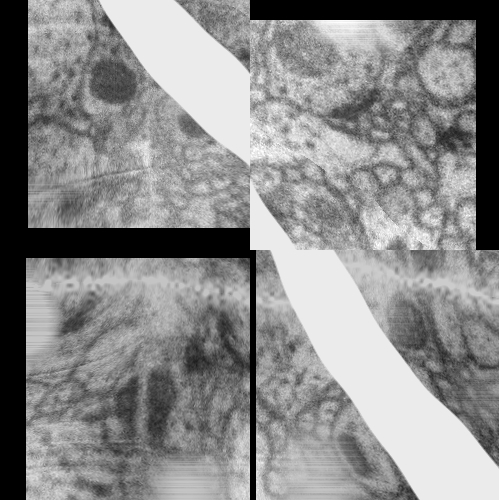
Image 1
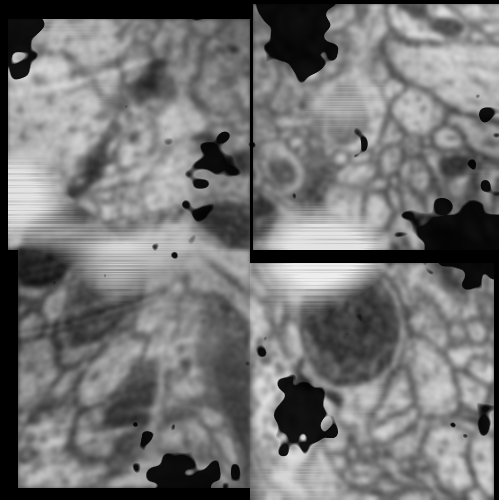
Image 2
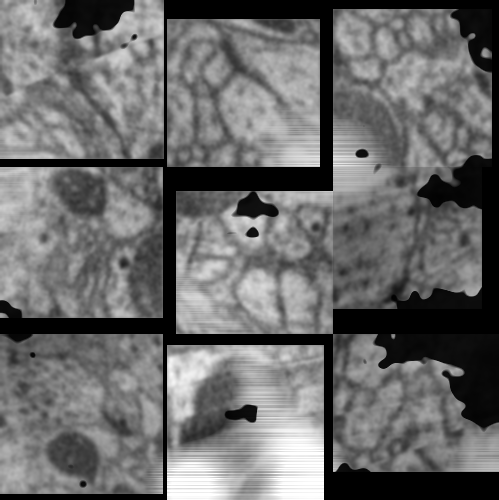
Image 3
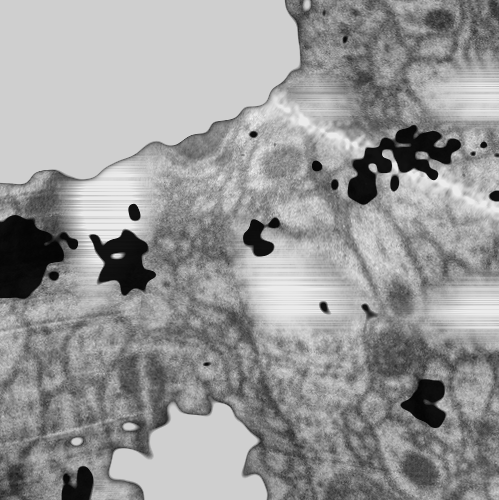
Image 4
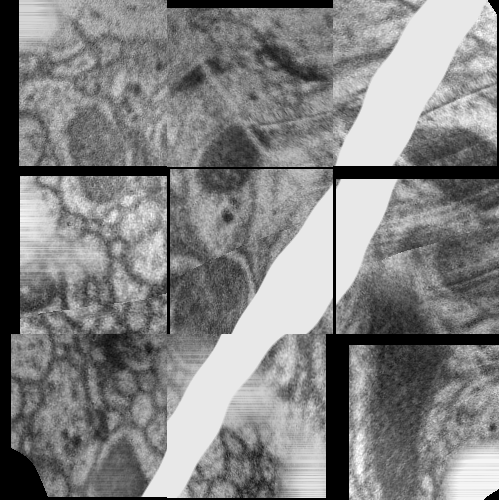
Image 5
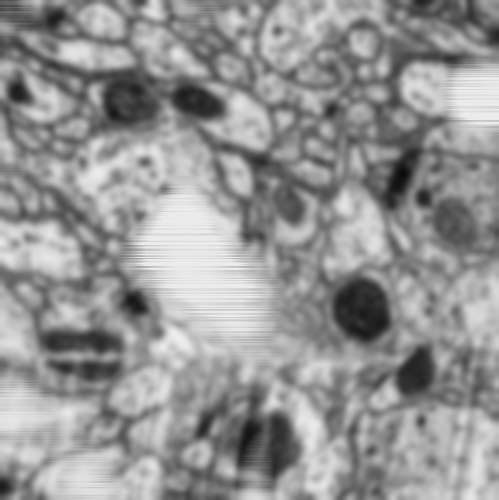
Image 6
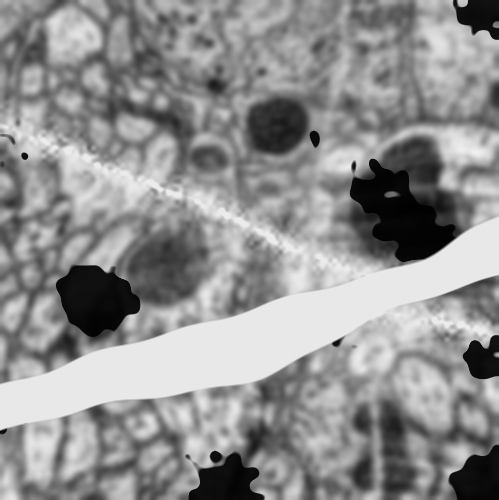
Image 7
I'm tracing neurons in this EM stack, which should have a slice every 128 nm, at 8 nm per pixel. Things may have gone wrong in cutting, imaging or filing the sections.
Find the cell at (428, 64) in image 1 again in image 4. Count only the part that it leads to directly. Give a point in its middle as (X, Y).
(435, 85)

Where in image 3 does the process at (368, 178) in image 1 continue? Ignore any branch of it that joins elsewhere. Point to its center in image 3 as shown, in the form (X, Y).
(351, 34)

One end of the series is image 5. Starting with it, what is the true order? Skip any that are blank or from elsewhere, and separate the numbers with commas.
5, 2, 3, 7, 4, 6, 1

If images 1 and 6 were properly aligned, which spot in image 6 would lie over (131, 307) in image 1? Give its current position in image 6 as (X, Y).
(196, 369)

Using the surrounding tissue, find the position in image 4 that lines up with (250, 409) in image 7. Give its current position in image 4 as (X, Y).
(267, 377)

